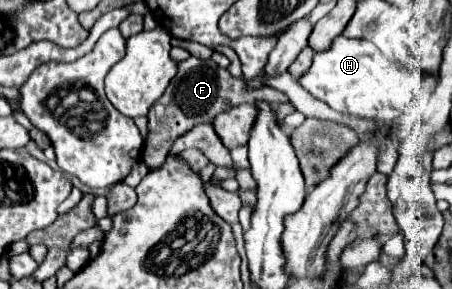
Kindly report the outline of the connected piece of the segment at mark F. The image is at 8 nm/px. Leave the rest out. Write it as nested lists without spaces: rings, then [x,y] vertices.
[[[187,58],[183,62],[179,62],[179,72],[175,74],[175,78],[171,80],[171,84],[167,86],[165,94],[151,106],[147,120],[149,120],[149,134],[145,140],[145,148],[143,148],[143,162],[147,168],[159,168],[165,164],[169,150],[173,146],[173,142],[183,136],[187,130],[191,130],[195,124],[201,122],[213,122],[213,118],[229,108],[235,108],[239,104],[255,104],[255,102],[269,102],[273,106],[289,102],[289,98],[279,92],[273,90],[269,86],[261,86],[261,88],[247,88],[243,78],[233,78],[229,74],[229,70],[223,70],[219,66],[215,66],[215,62],[211,60],[199,60],[199,58]]]

